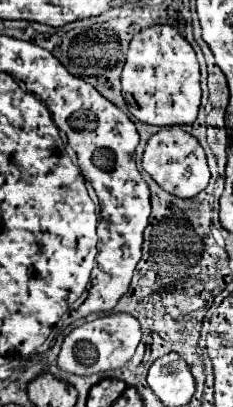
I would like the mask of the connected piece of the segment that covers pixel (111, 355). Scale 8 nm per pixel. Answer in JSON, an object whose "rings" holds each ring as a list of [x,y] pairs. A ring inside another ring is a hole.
{"rings":[[[109,313],[105,317],[97,317],[95,321],[87,321],[81,327],[73,329],[59,353],[59,367],[73,373],[73,375],[93,375],[107,369],[123,367],[135,353],[137,345],[141,341],[141,325],[139,321],[129,313]]]}

